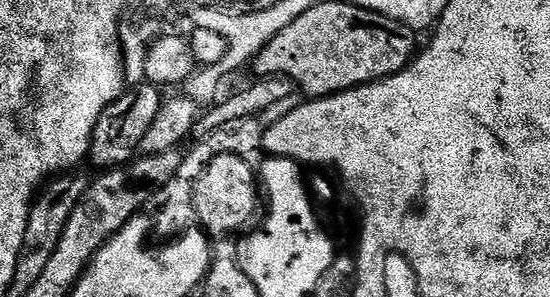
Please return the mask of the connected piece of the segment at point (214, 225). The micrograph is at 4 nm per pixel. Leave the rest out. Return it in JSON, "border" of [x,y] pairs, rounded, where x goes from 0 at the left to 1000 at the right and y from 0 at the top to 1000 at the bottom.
{"border":[[[398,522],[389,529],[380,545],[378,566],[356,599],[347,636],[347,667],[353,737],[385,798],[405,795],[411,781],[427,781],[433,768],[445,764],[462,734],[464,684],[469,673],[473,684],[475,660],[467,643],[465,569],[447,556],[435,525]]]}

